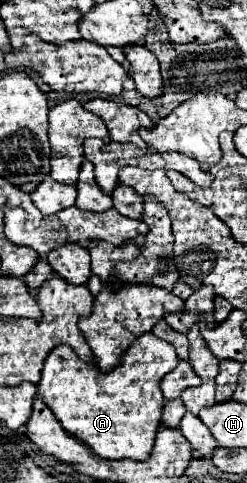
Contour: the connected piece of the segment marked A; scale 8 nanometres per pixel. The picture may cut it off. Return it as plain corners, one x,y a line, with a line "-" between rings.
144,333
122,355
118,367
104,373
96,363
82,361
70,345
54,347
42,367
38,391
44,403
54,411
62,427
82,439
96,455
104,459
144,461
154,445
160,425
164,395
160,381
178,365
178,355
168,341

